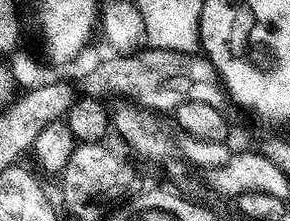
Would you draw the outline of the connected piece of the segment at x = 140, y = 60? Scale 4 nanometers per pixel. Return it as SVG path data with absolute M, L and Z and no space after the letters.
M145 48L146 51L138 53L111 55L112 57L100 62L86 77L84 83L85 92L93 97L105 97L104 95L124 95L137 103L139 108L149 112L163 113L162 111L173 112L182 103L191 98L192 93L192 65L187 58L188 55L179 50Z

